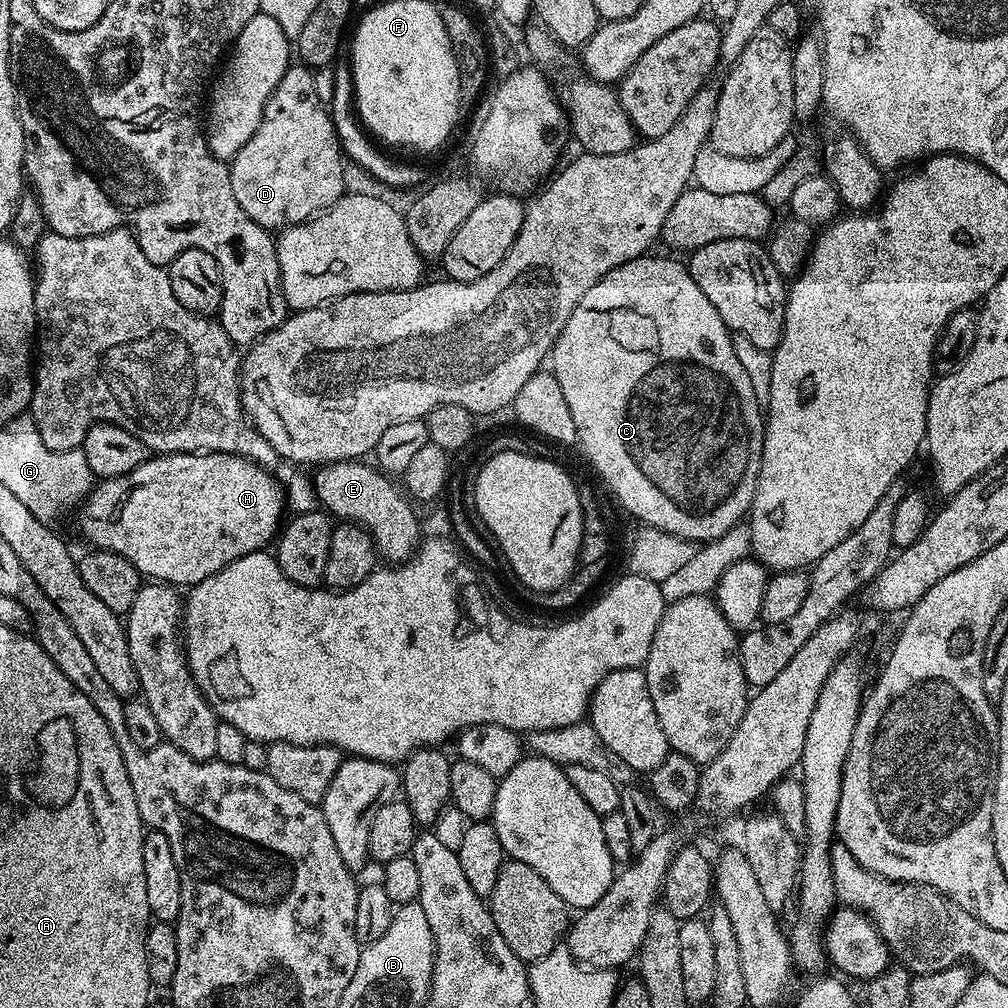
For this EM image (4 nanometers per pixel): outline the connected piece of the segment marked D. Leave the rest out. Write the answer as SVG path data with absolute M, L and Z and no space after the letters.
M296 62L288 67L286 74L282 74L282 82L278 82L266 102L258 130L254 130L250 142L232 157L228 173L234 198L238 198L238 206L246 210L248 217L263 228L283 230L289 224L303 224L331 204L338 203L346 192L343 184L345 163L329 109L322 106L318 94L314 94L313 69Z

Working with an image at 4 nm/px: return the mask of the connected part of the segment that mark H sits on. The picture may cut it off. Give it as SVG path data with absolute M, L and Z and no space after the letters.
M173 452L171 454L156 454L144 461L142 466L130 470L130 474L125 476L115 476L112 480L101 479L93 487L88 499L84 501L79 509L80 532L89 540L91 547L96 550L122 554L122 558L129 560L136 569L140 571L141 577L151 578L156 582L163 582L173 586L191 586L218 574L230 562L242 558L246 554L254 554L267 549L273 543L278 529L281 527L282 519L280 515L285 515L285 489L281 481L276 481L272 477L273 473L269 469L248 460L245 456L231 456L221 452Z

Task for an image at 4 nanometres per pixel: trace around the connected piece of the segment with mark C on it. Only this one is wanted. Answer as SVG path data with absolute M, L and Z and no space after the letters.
M645 254L634 258L614 270L610 270L594 286L590 286L590 290L586 293L586 298L582 298L582 302L578 302L578 306L574 306L574 314L570 314L566 326L562 326L562 330L554 342L550 353L550 371L552 375L558 378L558 386L562 386L562 395L566 398L566 406L570 406L570 418L574 418L578 448L584 451L585 458L596 467L597 474L608 483L608 488L616 495L617 502L620 503L634 519L640 520L636 522L650 528L657 528L663 532L669 532L683 540L694 540L697 542L703 542L703 540L720 540L743 518L743 516L745 519L745 517L751 513L752 499L756 493L756 483L758 482L760 463L762 462L766 416L762 411L762 405L758 402L758 398L754 394L754 386L750 386L750 378L746 375L746 370L738 363L738 354L734 354L734 342L732 341L733 333L729 332L726 322L722 322L722 317L718 315L718 310L714 310L714 305L710 303L710 298L706 298L706 294L702 294L702 289L698 286L698 282L694 282L694 278L688 273L687 267L685 267L681 261L679 264L676 260L667 260L664 256L652 255L653 254Z

